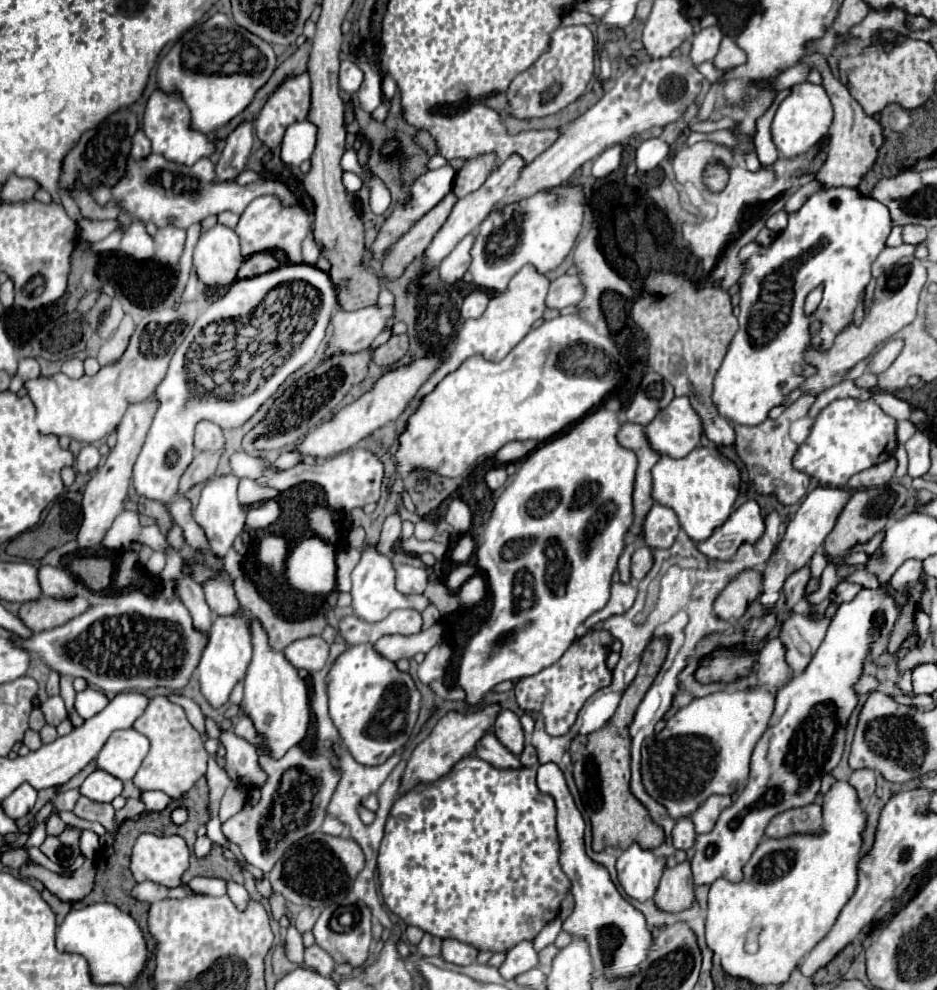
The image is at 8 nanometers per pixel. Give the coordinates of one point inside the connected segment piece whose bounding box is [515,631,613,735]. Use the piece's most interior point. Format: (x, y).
(558, 693)

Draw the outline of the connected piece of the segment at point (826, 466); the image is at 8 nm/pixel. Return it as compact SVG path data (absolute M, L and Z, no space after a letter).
M835 399L815 417L809 437L793 457L793 467L817 479L821 485L843 487L855 473L893 457L895 449L895 419L887 415L873 399Z

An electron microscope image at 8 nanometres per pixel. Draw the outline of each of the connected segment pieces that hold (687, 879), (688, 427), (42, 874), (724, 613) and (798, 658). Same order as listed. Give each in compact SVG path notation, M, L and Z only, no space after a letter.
M683 861L663 871L663 877L659 881L653 901L657 903L659 909L677 913L691 907L691 903L695 901L693 891L695 891L695 885L693 885L693 875L691 875L691 865L689 861Z
M675 397L665 411L659 411L657 417L643 427L643 433L653 451L679 459L699 445L703 425L689 397Z
M85 859L85 863L71 875L71 877L61 877L53 871L47 871L41 865L21 865L19 867L21 877L27 879L39 879L43 881L43 885L61 901L65 903L75 903L85 899L91 889L93 889L93 879L95 879L95 865L91 859Z
M745 569L735 581L731 581L715 601L715 613L719 619L737 621L757 601L761 591L761 573Z
M831 599L823 616L816 621L809 621L795 613L787 613L787 619L783 623L779 637L787 649L787 655L785 655L787 663L795 673L805 671L805 667L811 663L813 655L823 643L827 627L837 609L838 604Z

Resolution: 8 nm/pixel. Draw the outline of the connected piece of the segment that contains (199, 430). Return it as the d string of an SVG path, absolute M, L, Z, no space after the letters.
M201 421L195 427L195 449L197 451L215 451L225 445L223 429L211 421Z

